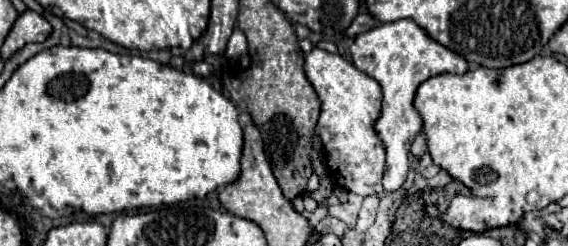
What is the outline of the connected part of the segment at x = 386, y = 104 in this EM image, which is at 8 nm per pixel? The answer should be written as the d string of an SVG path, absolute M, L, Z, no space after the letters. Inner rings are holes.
M399 19L393 23L377 25L375 29L357 35L357 39L353 41L349 49L351 49L353 65L359 71L373 77L383 89L383 113L379 121L375 123L375 131L379 133L387 149L387 167L383 175L383 187L385 191L393 193L401 189L401 185L407 179L409 147L413 143L413 137L423 127L423 119L413 105L417 87L433 75L465 73L469 69L469 61L465 61L465 57L459 57L455 51L439 45L435 39L427 35L425 29L421 29L411 19Z

